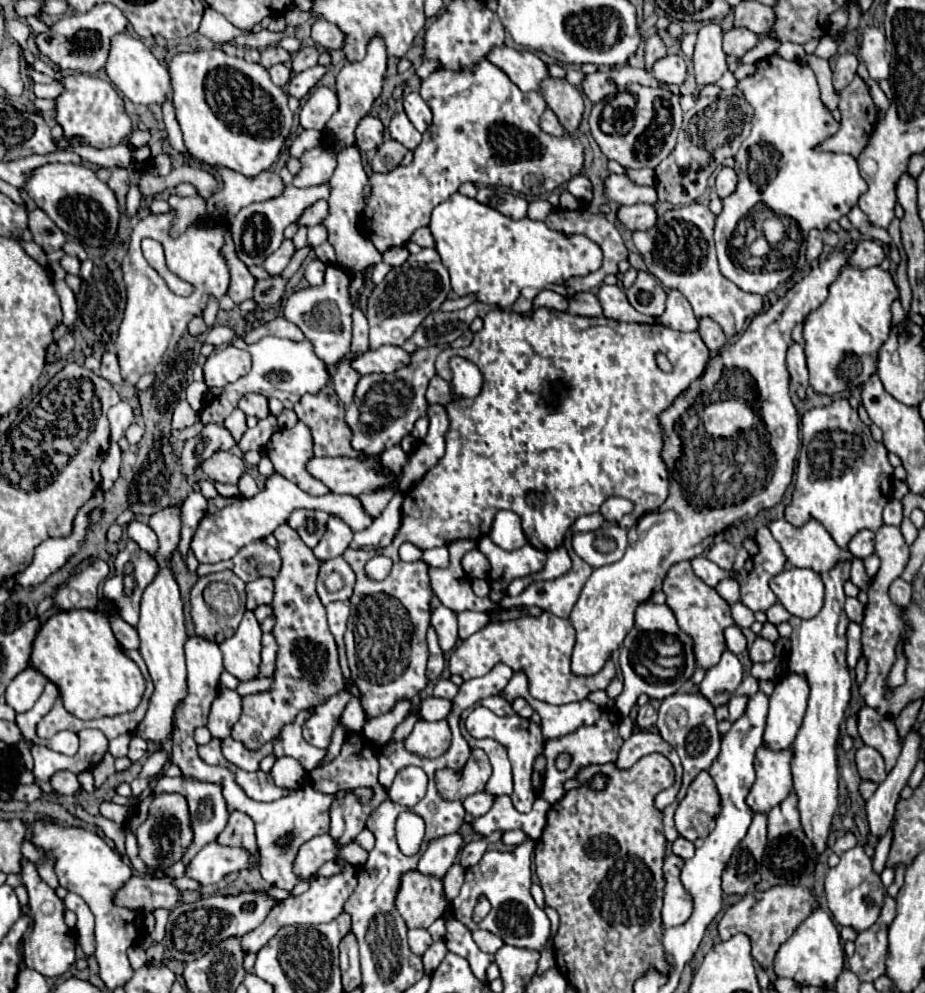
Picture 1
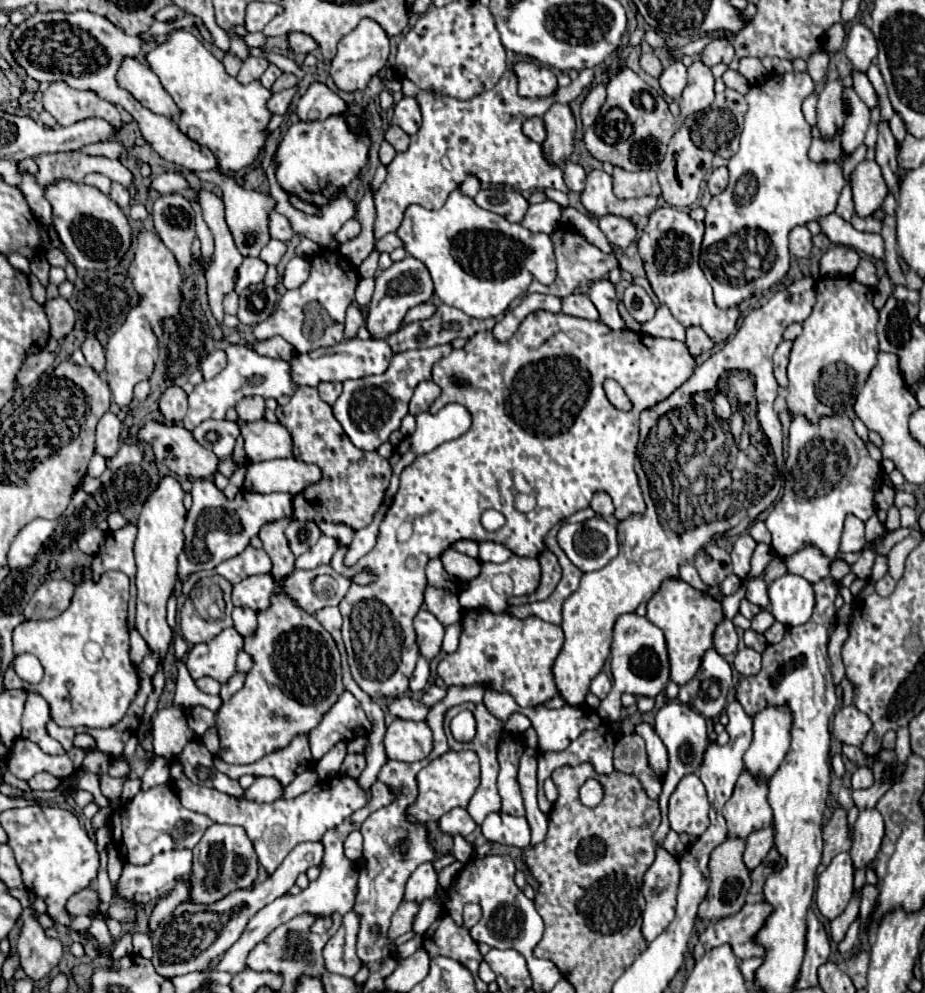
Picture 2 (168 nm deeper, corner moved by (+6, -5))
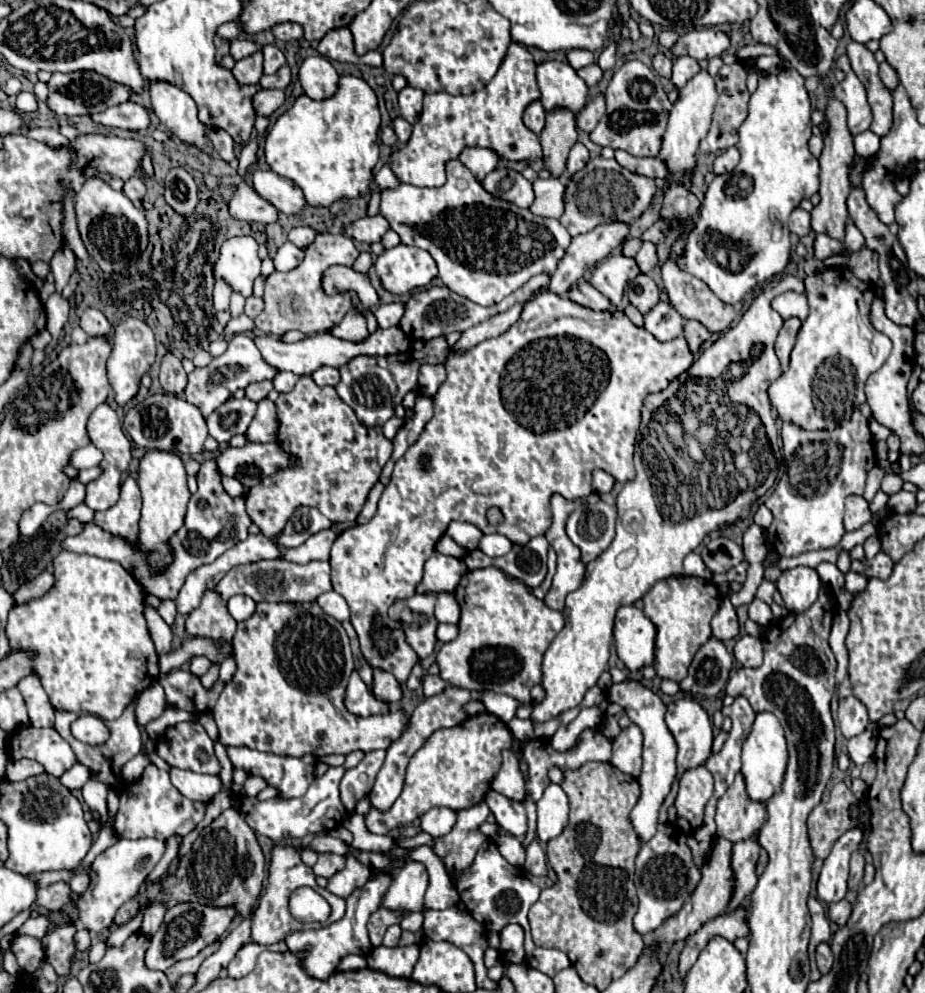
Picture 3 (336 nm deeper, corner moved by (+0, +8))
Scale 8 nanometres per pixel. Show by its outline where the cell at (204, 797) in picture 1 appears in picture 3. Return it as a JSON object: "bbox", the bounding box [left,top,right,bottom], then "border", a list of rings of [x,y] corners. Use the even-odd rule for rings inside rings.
{"bbox":[115,765,207,839],"border":[[[147,765],[139,783],[131,783],[121,791],[121,805],[115,819],[115,833],[123,839],[169,839],[173,835],[185,837],[191,833],[205,817],[207,805],[199,801],[191,801],[183,797],[169,781],[169,773],[157,769],[155,765]]]}

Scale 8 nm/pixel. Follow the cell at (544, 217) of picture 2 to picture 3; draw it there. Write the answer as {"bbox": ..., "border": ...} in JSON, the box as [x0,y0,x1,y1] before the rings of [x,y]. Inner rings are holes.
{"bbox":[529,177,565,219],"border":[[[557,177],[533,181],[535,203],[529,207],[533,215],[559,219],[565,209],[565,185]]]}

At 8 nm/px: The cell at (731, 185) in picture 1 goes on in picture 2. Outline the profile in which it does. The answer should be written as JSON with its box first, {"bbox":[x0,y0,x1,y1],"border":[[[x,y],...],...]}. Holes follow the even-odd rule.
{"bbox":[707,166,729,194],"border":[[[721,166],[721,168],[713,170],[711,178],[707,180],[709,192],[711,192],[711,194],[719,194],[719,192],[723,192],[723,190],[727,188],[727,182],[729,182],[729,172],[727,172],[727,168],[725,168],[725,166]]]}

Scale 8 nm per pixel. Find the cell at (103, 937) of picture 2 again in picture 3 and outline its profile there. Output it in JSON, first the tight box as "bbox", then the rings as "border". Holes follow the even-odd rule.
{"bbox":[71,865,91,895],"border":[[[91,865],[85,867],[81,873],[73,875],[73,879],[71,879],[71,889],[73,889],[73,893],[83,895],[83,893],[89,889],[89,883],[91,883]]]}

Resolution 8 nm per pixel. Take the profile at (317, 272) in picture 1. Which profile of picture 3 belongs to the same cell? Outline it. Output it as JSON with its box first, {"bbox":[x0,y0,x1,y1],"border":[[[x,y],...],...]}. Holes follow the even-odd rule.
{"bbox":[273,241,305,271],"border":[[[287,241],[277,249],[273,263],[275,263],[277,271],[291,271],[303,261],[303,257],[305,257],[305,251],[299,249],[297,245],[293,245],[291,241]]]}

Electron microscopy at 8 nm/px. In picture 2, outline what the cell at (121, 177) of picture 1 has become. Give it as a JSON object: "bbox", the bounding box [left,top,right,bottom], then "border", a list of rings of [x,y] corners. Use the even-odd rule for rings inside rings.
{"bbox":[111,182,129,208],"border":[[[113,182],[113,186],[111,186],[111,200],[115,200],[121,208],[127,208],[129,206],[129,190],[127,188],[123,188],[121,184],[117,184],[117,182]]]}

